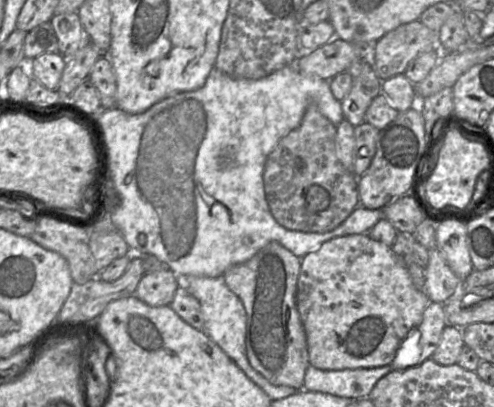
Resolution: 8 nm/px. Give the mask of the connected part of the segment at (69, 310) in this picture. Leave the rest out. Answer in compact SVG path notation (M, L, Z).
M132 253L127 269L117 280L106 282L95 277L83 284L73 283L57 319L96 321L110 302L133 295L143 275L142 256Z

